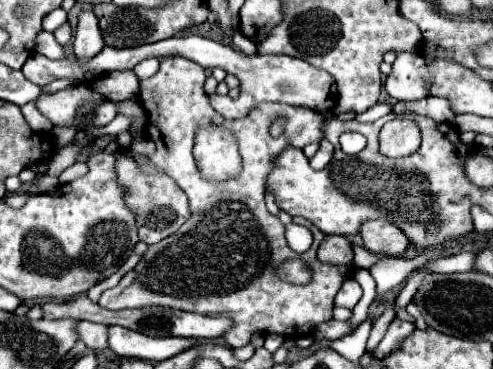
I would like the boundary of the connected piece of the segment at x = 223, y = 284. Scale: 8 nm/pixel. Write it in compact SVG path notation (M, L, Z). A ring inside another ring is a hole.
M179 56L161 60L159 72L139 84L139 100L149 116L145 134L155 142L155 152L147 158L151 166L171 176L187 194L191 218L173 236L149 246L139 264L121 278L119 286L101 294L99 304L112 311L129 306L163 306L205 316L229 316L233 326L223 334L229 346L247 346L255 333L307 336L319 324L333 320L333 300L343 282L351 278L353 268L317 260L317 248L325 234L305 218L293 218L293 222L311 230L311 248L305 254L297 254L287 246L283 222L265 208L265 178L285 146L305 148L321 140L319 126L323 118L309 108L263 102L245 118L225 120L223 124L237 134L243 170L237 178L209 182L201 176L193 158L193 130L199 126L199 118L209 118L213 112L203 84L203 68ZM277 116L285 116L287 124L285 132L273 138L269 124ZM295 258L301 258L311 270L307 284L283 282L275 274L285 260Z

